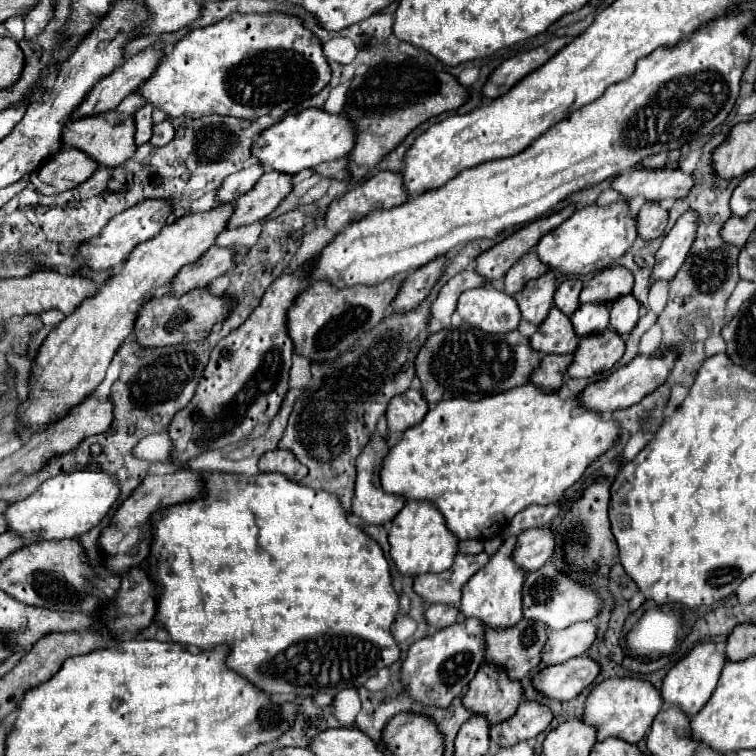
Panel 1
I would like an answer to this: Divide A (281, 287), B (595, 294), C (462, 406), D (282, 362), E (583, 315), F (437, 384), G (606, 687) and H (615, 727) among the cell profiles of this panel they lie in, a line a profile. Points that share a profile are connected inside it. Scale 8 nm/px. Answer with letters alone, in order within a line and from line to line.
A D
B
C
E
F
G H

